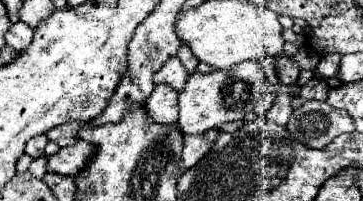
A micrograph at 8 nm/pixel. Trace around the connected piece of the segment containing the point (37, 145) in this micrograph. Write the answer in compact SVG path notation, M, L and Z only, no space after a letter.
M40 134L40 136L34 136L30 138L30 142L26 142L26 154L32 156L32 158L38 158L44 154L44 148L48 144L48 138L46 134Z

